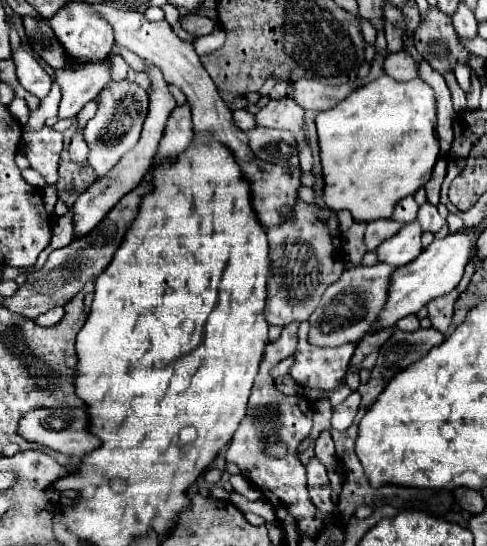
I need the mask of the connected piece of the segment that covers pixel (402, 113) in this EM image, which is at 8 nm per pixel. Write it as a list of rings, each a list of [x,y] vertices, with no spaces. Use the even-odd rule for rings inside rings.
[[[380,76],[362,88],[354,90],[348,98],[338,102],[334,108],[324,110],[316,116],[320,160],[324,170],[324,202],[332,210],[350,210],[354,220],[376,220],[388,218],[392,208],[404,196],[414,194],[422,188],[430,176],[440,154],[436,138],[436,94],[420,78],[398,82],[390,76]]]

